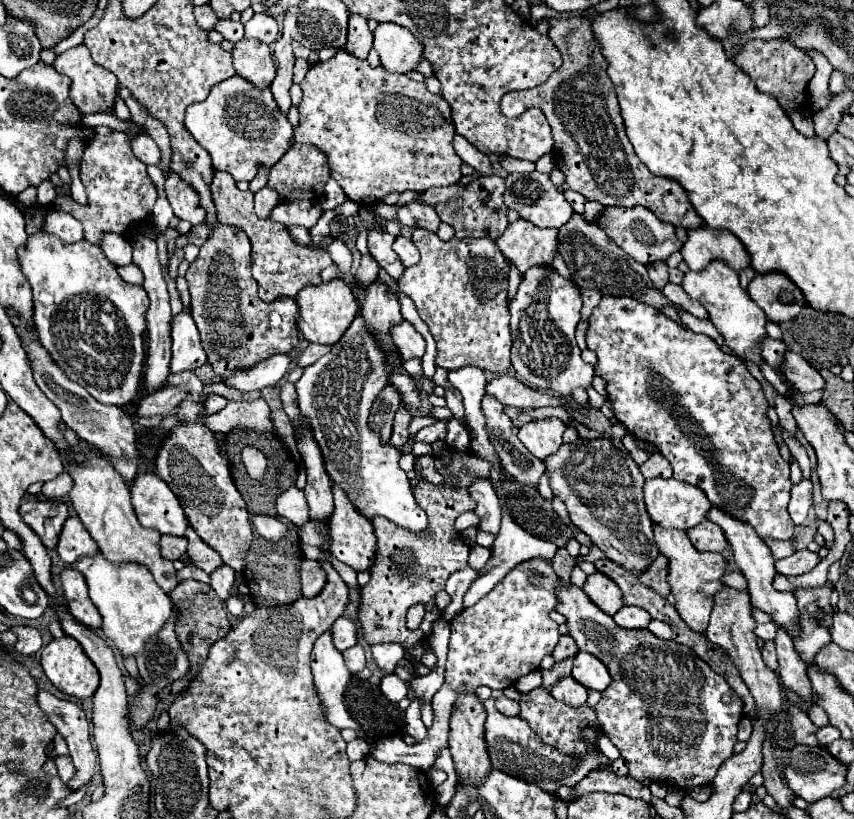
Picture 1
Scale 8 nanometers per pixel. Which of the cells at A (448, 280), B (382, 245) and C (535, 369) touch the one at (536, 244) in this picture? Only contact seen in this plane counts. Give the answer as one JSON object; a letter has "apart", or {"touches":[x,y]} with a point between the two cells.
{"A":{"touches":[501,252]},"B":"apart","C":{"touches":[536,264]}}

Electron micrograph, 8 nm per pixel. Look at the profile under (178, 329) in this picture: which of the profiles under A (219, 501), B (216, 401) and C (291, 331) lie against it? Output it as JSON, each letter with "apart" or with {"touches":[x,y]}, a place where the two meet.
{"A":{"touches":[182,371]},"B":"apart","C":{"touches":[198,333]}}

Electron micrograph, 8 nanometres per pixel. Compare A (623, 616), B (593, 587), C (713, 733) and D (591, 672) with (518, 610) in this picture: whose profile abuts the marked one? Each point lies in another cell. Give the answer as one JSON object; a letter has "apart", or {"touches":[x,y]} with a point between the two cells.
{"A":"apart","B":"apart","C":{"touches":[555,595]},"D":"apart"}

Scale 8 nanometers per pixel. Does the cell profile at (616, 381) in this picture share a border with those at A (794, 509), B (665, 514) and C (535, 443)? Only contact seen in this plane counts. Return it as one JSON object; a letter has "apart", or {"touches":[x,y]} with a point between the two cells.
{"A":{"touches":[787,507]},"B":{"touches":[695,486]},"C":"apart"}

